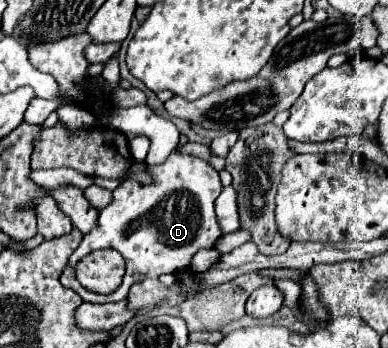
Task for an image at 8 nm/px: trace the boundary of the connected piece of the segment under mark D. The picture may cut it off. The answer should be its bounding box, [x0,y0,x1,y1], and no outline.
[61,152,223,302]

